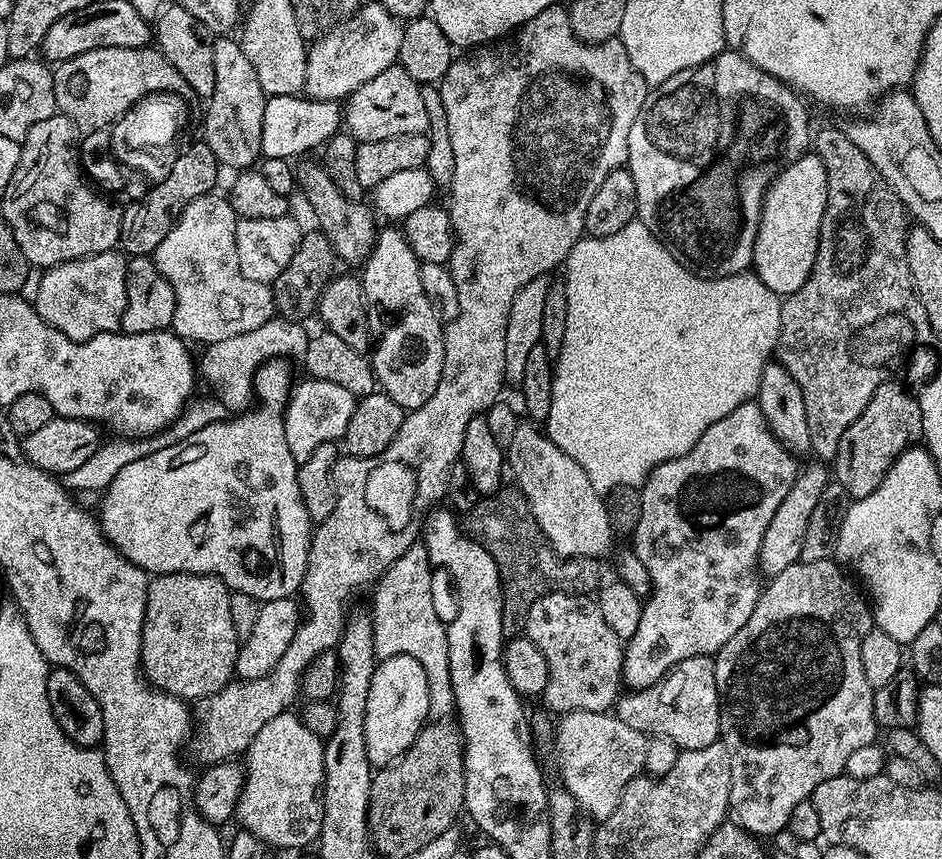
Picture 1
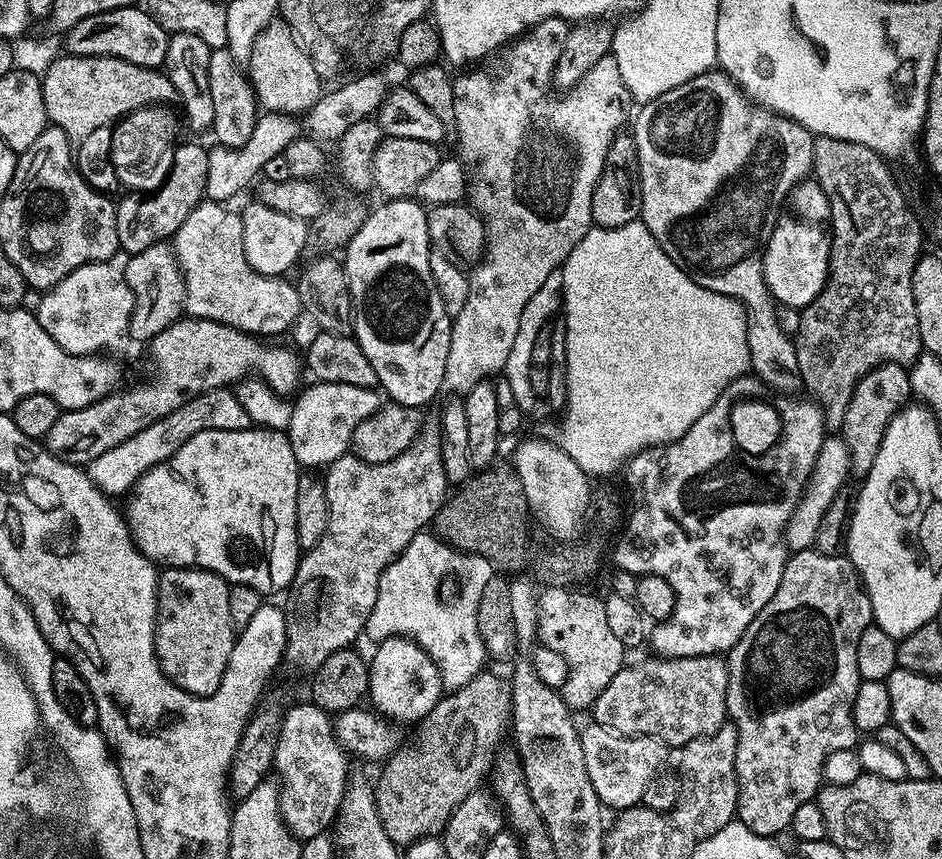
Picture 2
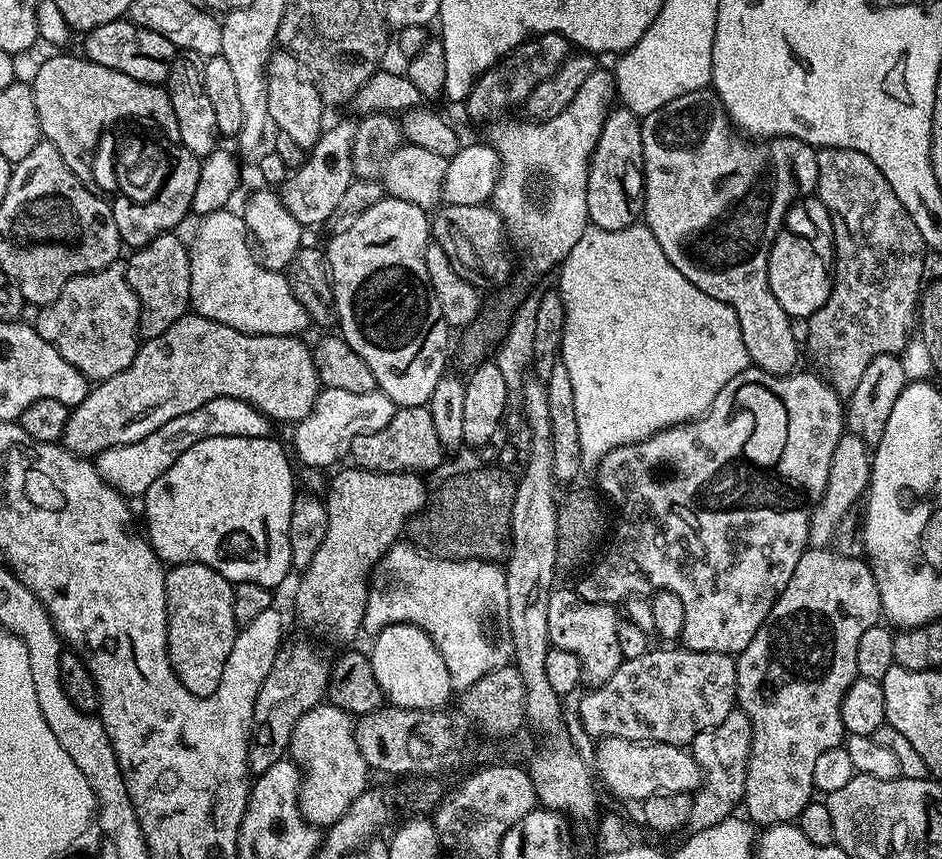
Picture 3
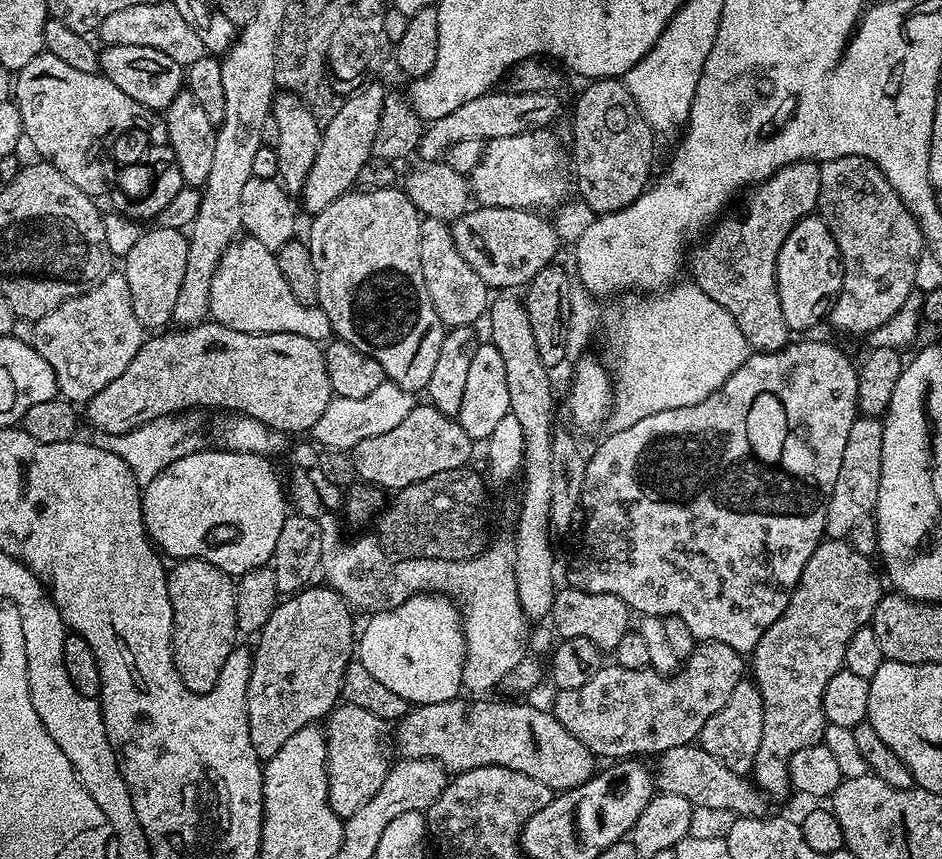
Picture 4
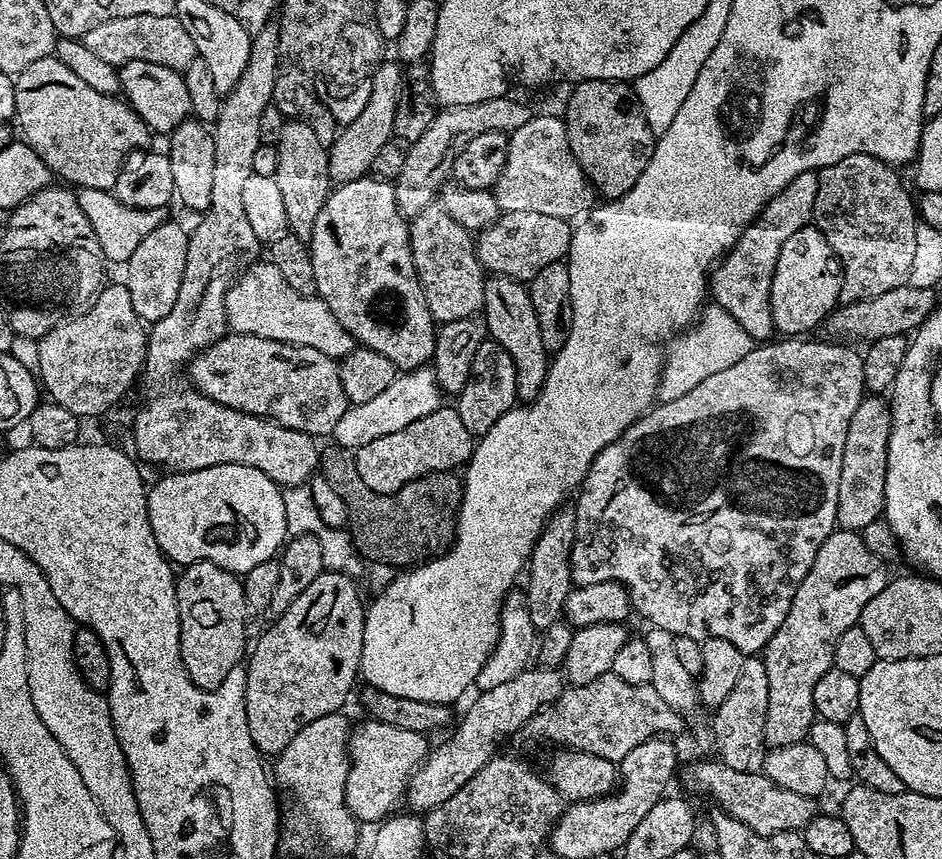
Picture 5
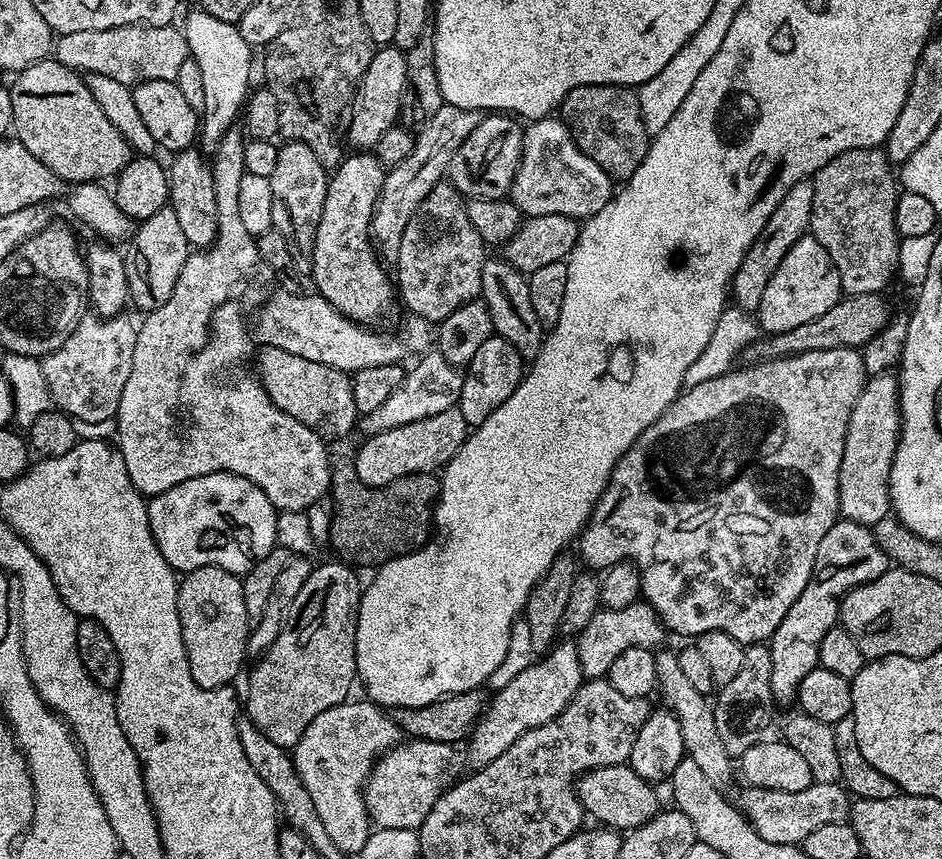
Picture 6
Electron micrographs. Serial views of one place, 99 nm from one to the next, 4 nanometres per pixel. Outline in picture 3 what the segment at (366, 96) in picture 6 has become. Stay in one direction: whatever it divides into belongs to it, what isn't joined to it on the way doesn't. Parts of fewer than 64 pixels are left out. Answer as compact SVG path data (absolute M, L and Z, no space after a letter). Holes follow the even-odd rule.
M344 120L336 124L332 129L321 131L314 149L316 160L305 159L299 168L289 175L283 184L279 185L280 200L294 218L302 226L308 224L320 224L328 220L332 215L337 215L342 194L350 186L354 178L352 171L351 146L354 143L356 125L352 120Z

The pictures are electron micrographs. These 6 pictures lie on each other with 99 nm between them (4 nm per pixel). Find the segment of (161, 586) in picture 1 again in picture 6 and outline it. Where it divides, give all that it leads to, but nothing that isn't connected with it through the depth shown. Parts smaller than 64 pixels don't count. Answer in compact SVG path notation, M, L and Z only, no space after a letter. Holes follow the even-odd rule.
M214 566L196 568L179 581L176 605L180 633L194 682L203 688L226 688L248 656L250 625L242 598L242 579L235 572Z

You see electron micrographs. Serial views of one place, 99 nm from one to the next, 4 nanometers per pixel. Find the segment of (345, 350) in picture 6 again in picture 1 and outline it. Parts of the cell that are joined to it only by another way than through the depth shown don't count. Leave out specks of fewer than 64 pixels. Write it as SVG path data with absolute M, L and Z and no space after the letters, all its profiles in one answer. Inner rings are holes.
M216 195L194 198L154 253L162 278L174 286L176 309L171 331L185 342L197 340L200 346L245 334L276 316L272 285L246 278L238 266L238 213L228 198Z

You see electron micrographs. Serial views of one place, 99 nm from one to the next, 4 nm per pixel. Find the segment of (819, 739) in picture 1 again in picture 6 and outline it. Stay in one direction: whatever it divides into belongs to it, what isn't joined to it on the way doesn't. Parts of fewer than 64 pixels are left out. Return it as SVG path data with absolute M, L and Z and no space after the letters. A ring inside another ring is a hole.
M840 518L837 519L834 526L830 526L830 530L826 530L826 538L822 538L822 542L818 542L818 554L814 558L812 577L806 582L806 590L802 590L802 594L798 594L794 606L790 606L790 610L786 610L786 618L782 618L778 630L774 630L770 641L770 662L772 663L770 678L772 679L773 701L780 703L781 700L782 703L790 705L795 701L796 691L800 688L802 678L806 678L806 674L810 674L810 670L819 665L822 638L826 638L826 634L832 628L837 627L840 619L840 601L853 588L878 578L883 572L888 571L889 567L890 561L878 546L869 525Z

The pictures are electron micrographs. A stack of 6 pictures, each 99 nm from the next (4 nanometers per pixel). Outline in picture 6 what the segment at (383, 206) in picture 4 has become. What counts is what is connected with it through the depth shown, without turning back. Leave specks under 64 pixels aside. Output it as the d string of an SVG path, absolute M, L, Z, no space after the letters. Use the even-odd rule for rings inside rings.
M348 154L343 157L331 173L328 181L326 206L322 210L322 218L318 222L318 230L316 231L316 244L318 247L310 256L310 259L312 259L312 276L316 279L315 291L331 302L341 314L347 316L349 320L372 322L372 319L379 314L380 307L383 304L390 303L392 296L394 300L394 288L389 281L389 285L384 281L384 276L380 273L380 268L376 265L376 260L372 257L371 250L368 249L372 214L380 195L378 176L376 180L375 174L372 173L374 160L368 154L352 155L356 156Z

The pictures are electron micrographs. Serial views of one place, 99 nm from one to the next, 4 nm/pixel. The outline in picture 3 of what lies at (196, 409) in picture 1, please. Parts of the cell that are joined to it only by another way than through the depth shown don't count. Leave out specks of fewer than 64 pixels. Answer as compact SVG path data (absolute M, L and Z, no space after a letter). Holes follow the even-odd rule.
M214 398L206 402L206 406L198 406L198 410L190 410L190 414L181 414L178 418L170 418L166 426L158 426L154 434L146 434L138 442L130 442L122 446L110 446L106 450L99 452L94 463L98 474L103 478L105 484L117 488L120 495L125 498L143 498L154 486L154 482L194 442L202 442L206 438L215 436L245 436L246 438L258 438L259 436L269 435L270 421L263 412L259 412L253 404L247 404L238 398Z

